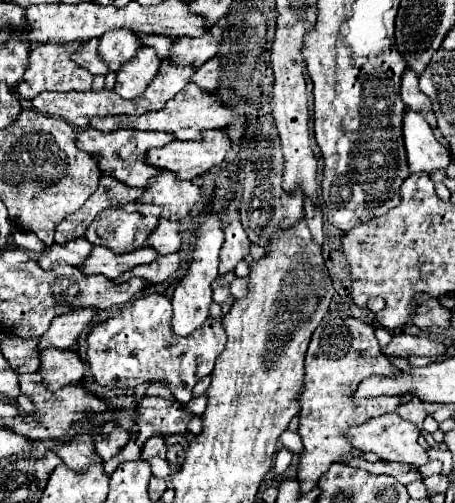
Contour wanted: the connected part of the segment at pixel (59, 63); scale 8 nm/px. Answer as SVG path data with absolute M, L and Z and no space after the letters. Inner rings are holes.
M75 41L73 45L33 45L29 55L29 67L17 85L17 93L23 99L31 101L43 91L91 91L93 75L87 69L79 69L79 65L73 65L73 59L69 57L69 53L73 53L73 49L79 49L81 45L83 41Z

